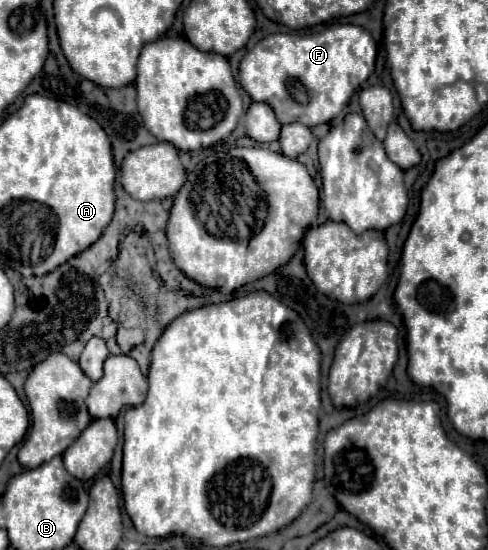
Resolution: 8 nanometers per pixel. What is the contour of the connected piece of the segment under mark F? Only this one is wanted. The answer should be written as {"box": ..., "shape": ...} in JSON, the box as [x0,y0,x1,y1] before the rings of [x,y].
{"box":[239,23,376,127],"shape":[[[335,23],[321,33],[275,33],[261,39],[239,65],[239,83],[253,101],[271,105],[279,121],[301,121],[307,127],[329,123],[375,69],[376,44],[369,31]]]}

